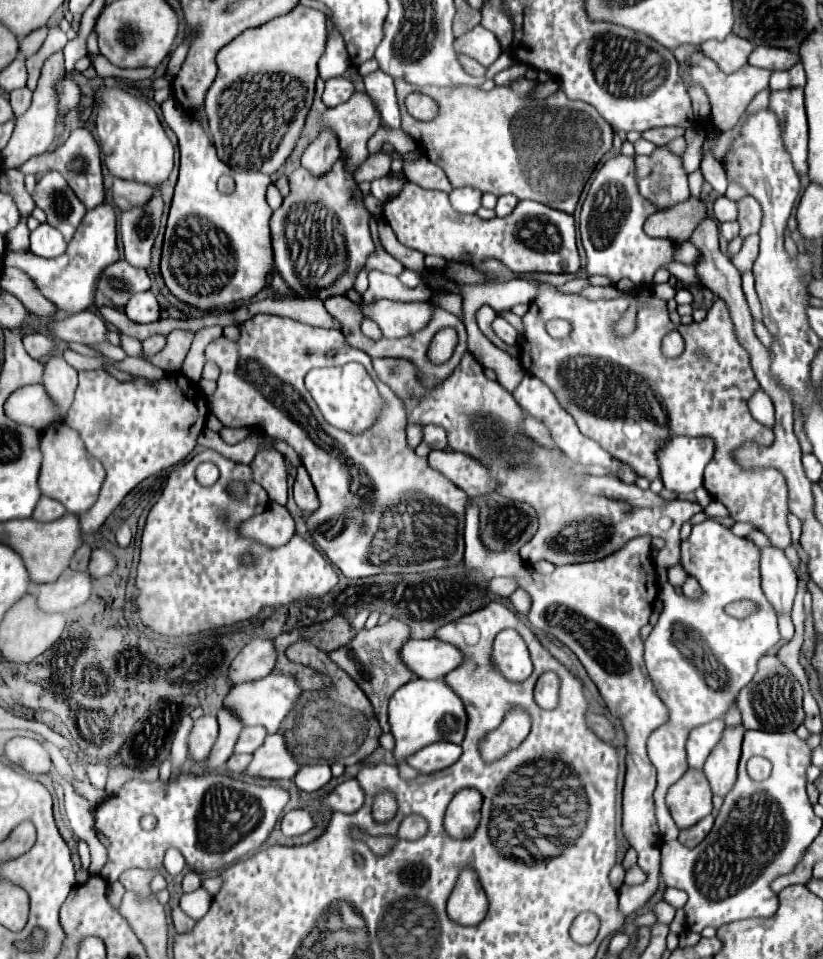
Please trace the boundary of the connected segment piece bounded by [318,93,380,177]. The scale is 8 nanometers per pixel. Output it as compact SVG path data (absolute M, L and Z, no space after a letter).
M354 93L350 97L350 101L346 101L344 105L338 105L338 107L332 107L332 109L326 109L322 115L320 115L320 131L330 131L332 135L336 135L338 139L338 147L342 151L342 159L344 159L344 165L346 165L346 171L354 177L356 169L364 163L364 159L368 157L368 151L366 151L366 143L368 139L378 131L380 127L380 117L376 117L376 109L372 109L372 101L368 101L368 95L366 93Z

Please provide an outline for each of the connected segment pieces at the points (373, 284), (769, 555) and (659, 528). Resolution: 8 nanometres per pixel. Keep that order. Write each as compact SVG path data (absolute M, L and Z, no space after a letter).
M370 271L368 279L370 279L370 285L368 285L366 293L362 295L366 305L370 305L378 299L424 301L424 297L432 297L432 291L428 289L426 283L420 283L416 289L408 289L398 281L398 277L386 275L386 273L380 273L380 271Z
M762 547L760 549L760 573L762 573L762 589L768 601L776 611L792 611L792 603L796 597L798 577L790 563L778 547Z
M466 353L456 371L430 393L418 383L416 369L410 361L372 359L372 363L380 381L384 381L396 393L396 397L404 401L408 423L432 423L444 427L448 433L448 447L452 451L472 453L472 457L480 457L480 461L488 461L488 465L492 465L494 477L500 477L500 485L504 485L500 495L530 503L536 509L540 527L536 535L520 549L520 557L524 557L524 561L536 563L546 559L554 565L598 561L620 551L630 539L650 535L666 541L666 547L658 551L656 565L670 567L678 563L680 527L692 515L700 513L702 507L686 499L672 499L662 507L642 509L628 507L628 503L612 501L608 497L580 495L576 491L576 481L566 479L566 465L574 463L564 455L560 455L560 461L556 461L552 453L536 449L532 441L524 441L524 437L516 433L522 407L498 381L486 379L482 365L478 365L472 353Z

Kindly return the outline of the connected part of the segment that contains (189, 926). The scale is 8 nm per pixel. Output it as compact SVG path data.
M174 909L172 911L172 919L174 919L174 927L176 927L176 933L188 933L194 929L196 921L192 921L188 915L184 915L180 909Z

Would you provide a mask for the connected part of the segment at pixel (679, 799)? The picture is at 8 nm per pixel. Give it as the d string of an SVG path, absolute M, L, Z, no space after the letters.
M688 769L668 791L668 809L680 829L690 829L712 813L712 791L704 773Z

